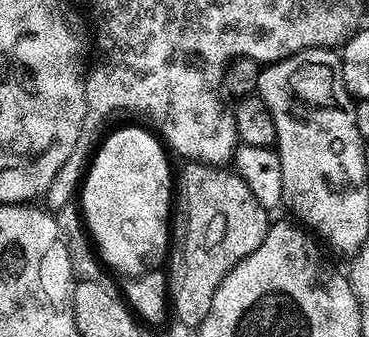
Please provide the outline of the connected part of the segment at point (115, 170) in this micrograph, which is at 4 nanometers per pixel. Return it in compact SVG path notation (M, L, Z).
M123 127L120 131L113 131L98 144L85 172L81 183L81 214L102 262L111 271L120 271L120 276L135 276L158 268L159 262L162 259L164 262L168 254L169 220L173 215L173 179L171 183L168 152L150 130L147 132L139 127Z

